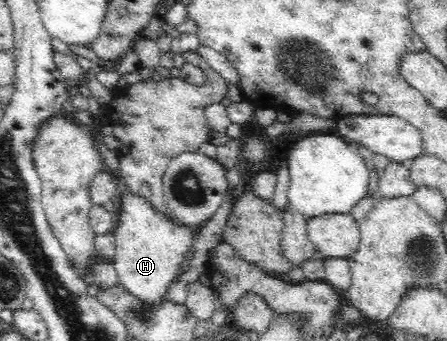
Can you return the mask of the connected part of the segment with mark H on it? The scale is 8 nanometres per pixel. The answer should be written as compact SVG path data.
M123 193L118 200L118 227L114 230L116 254L113 267L118 275L118 286L127 293L129 299L158 310L170 285L178 280L183 272L182 262L189 258L193 241L192 229L172 225L164 217L150 210L140 199Z

